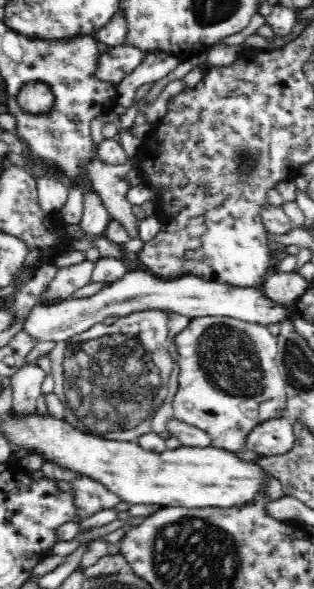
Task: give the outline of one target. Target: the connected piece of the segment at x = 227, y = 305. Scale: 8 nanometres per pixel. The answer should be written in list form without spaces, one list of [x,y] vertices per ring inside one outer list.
[[[135,267],[134,270],[128,270],[117,282],[102,287],[100,292],[88,298],[70,298],[53,305],[34,306],[24,320],[22,331],[26,331],[26,335],[36,343],[53,341],[56,344],[66,342],[69,338],[88,330],[90,326],[103,322],[107,316],[125,317],[145,310],[176,312],[190,319],[203,316],[229,316],[244,322],[268,325],[288,318],[289,308],[274,304],[261,288],[242,288],[193,275],[158,278],[146,270]]]

